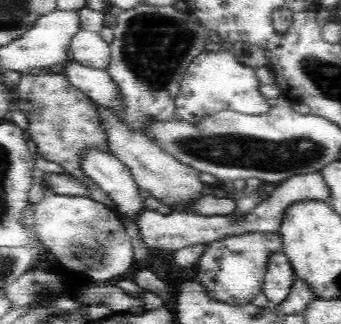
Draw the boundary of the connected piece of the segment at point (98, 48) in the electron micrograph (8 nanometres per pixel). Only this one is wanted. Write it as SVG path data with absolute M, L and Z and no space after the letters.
M79 30L73 36L70 51L75 62L93 68L106 69L111 62L111 46L98 32Z

